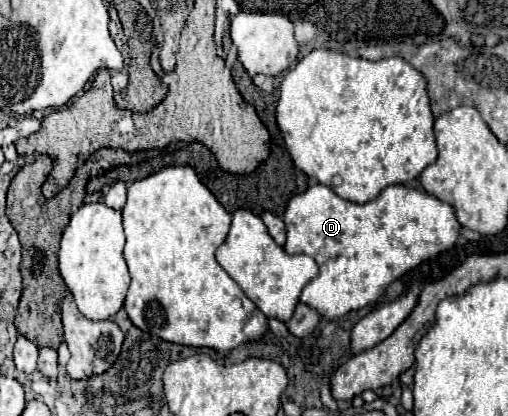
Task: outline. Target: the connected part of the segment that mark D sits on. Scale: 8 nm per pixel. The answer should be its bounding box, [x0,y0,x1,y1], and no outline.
[283,185,461,319]

